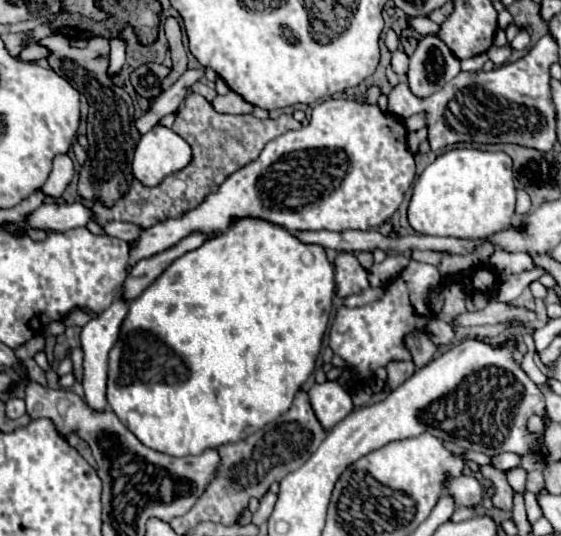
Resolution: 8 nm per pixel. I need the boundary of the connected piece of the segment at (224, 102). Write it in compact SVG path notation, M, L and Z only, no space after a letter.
M228 92L226 96L216 96L212 100L212 108L216 112L226 112L226 114L248 114L250 112L250 104L236 92Z

